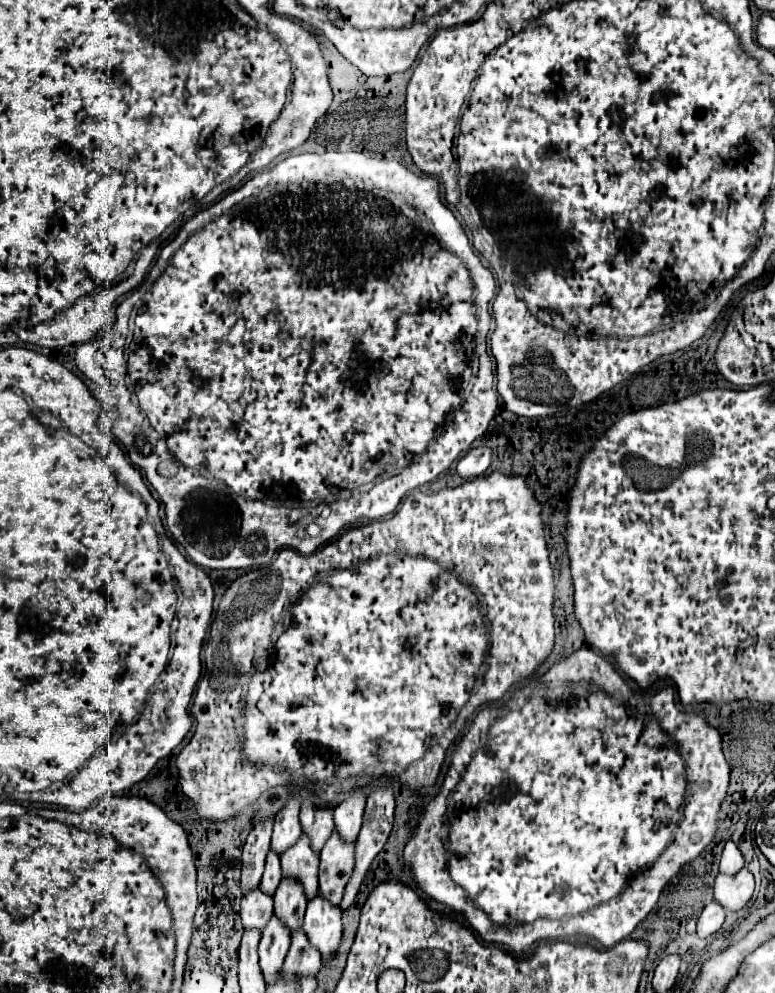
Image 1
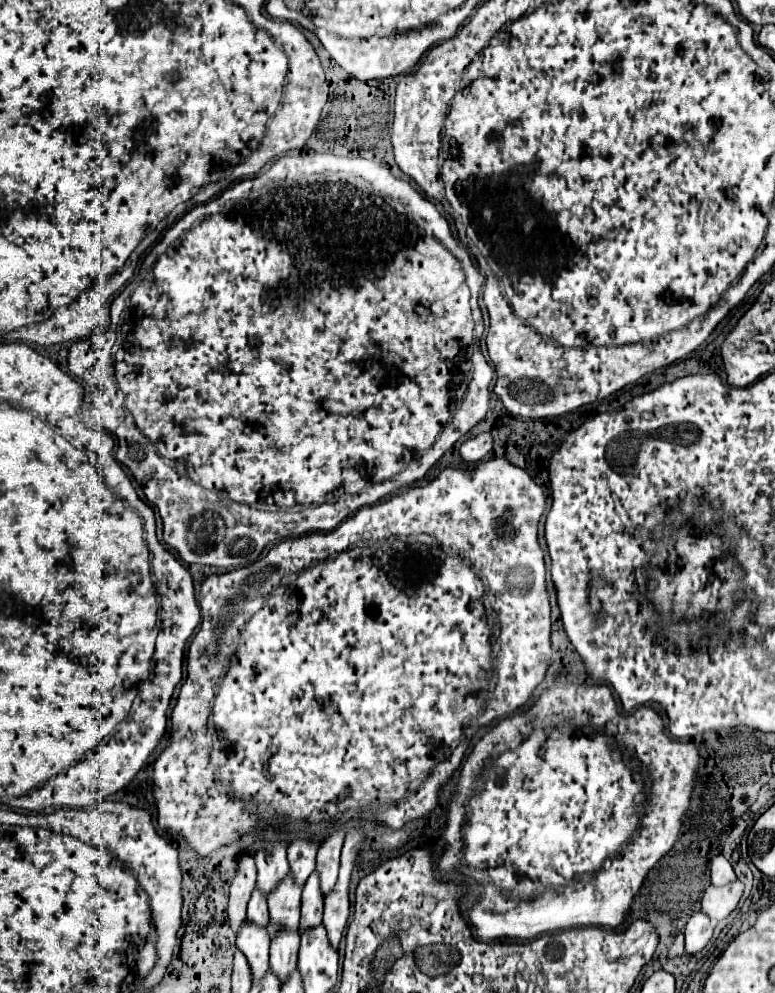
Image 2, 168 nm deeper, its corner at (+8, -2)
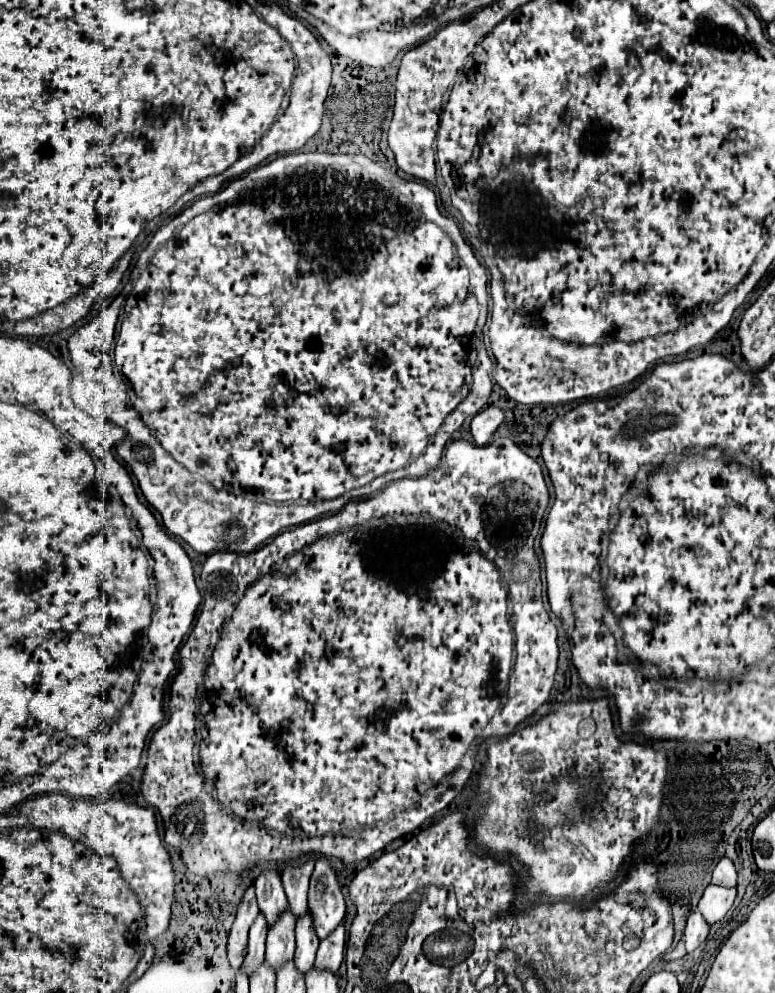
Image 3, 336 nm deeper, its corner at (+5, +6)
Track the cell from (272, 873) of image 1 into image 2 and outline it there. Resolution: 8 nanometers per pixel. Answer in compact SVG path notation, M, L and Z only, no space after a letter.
M252 893L252 899L248 903L248 921L258 925L258 927L266 927L268 925L268 907L266 907L266 899L260 897L260 893Z

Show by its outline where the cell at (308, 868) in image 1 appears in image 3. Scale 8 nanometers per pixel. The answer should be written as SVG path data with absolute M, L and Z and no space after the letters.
M287 907L279 915L279 921L275 921L275 925L269 927L265 959L273 969L281 967L289 959L293 959L293 953L295 953L295 921L297 921L297 917Z

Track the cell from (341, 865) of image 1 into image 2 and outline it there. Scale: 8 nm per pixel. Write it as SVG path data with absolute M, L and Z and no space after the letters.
M314 871L302 891L302 917L298 933L304 933L306 929L318 927L322 923L322 907L324 897L320 897L320 885L318 885L318 873Z

